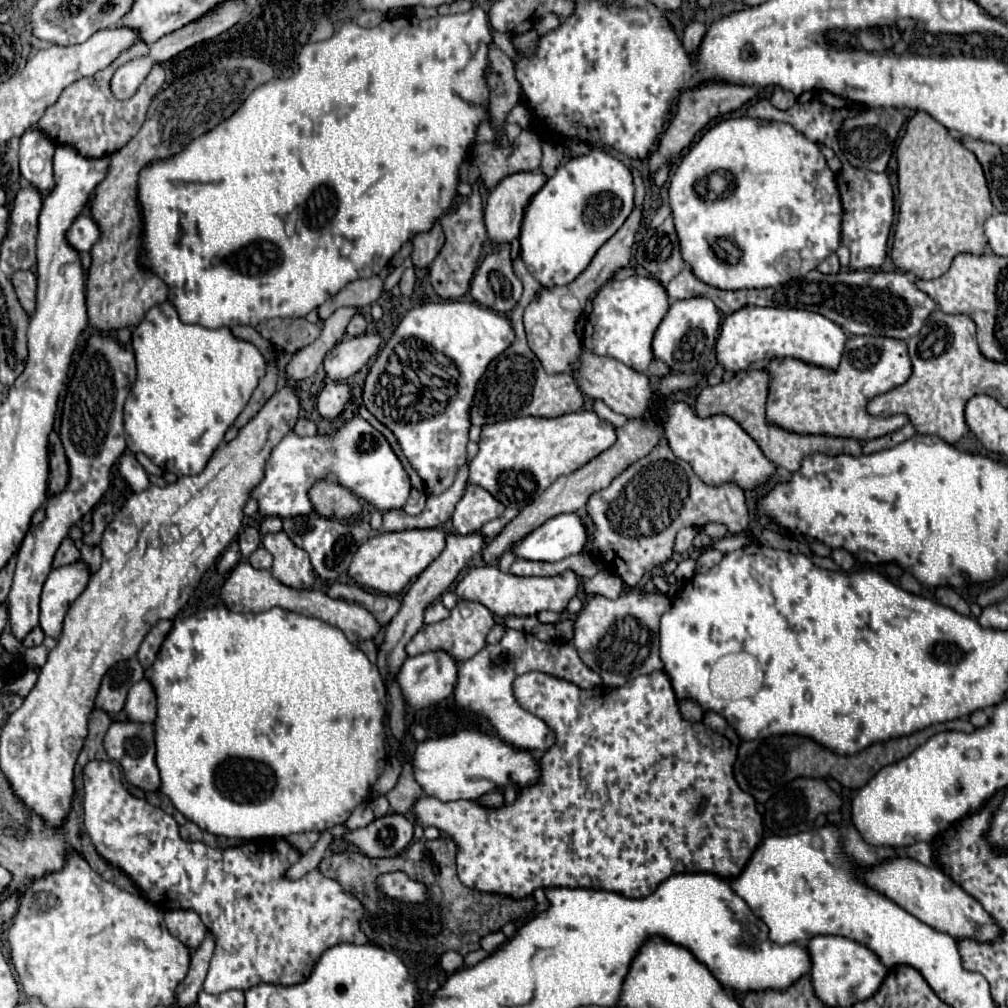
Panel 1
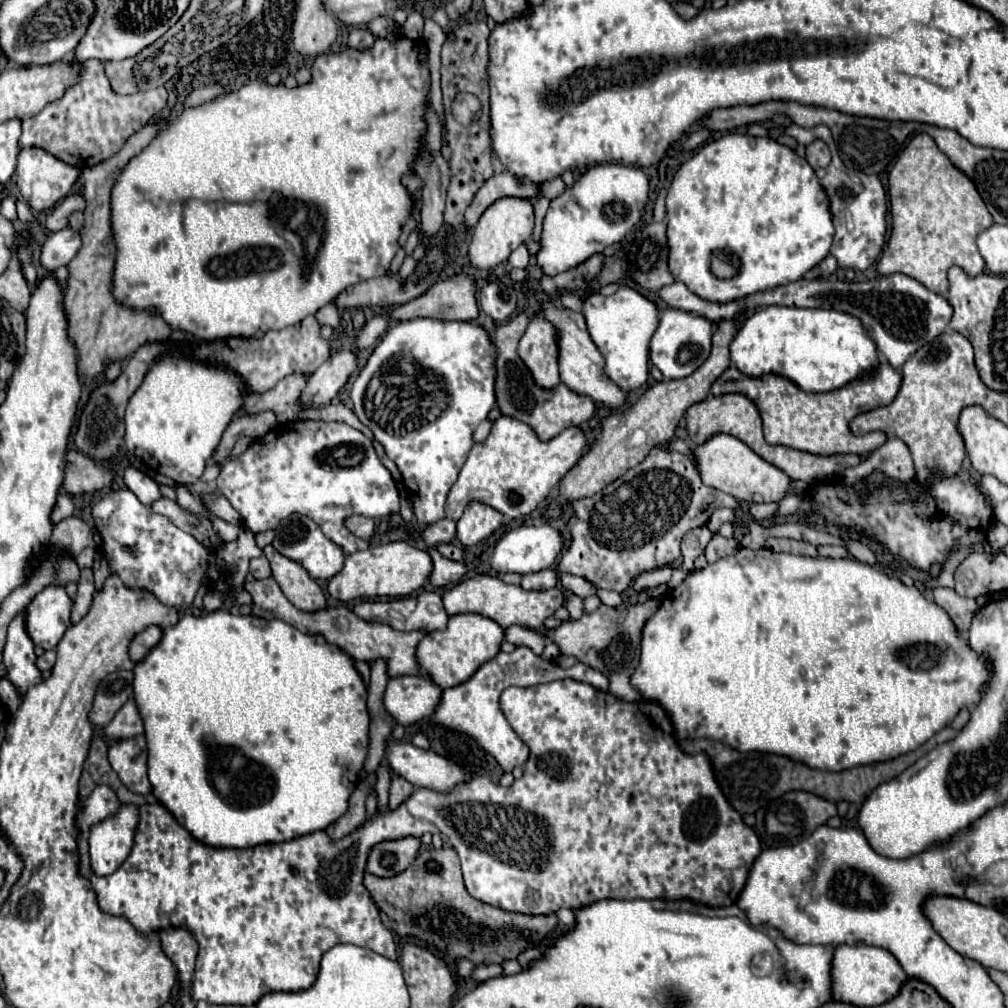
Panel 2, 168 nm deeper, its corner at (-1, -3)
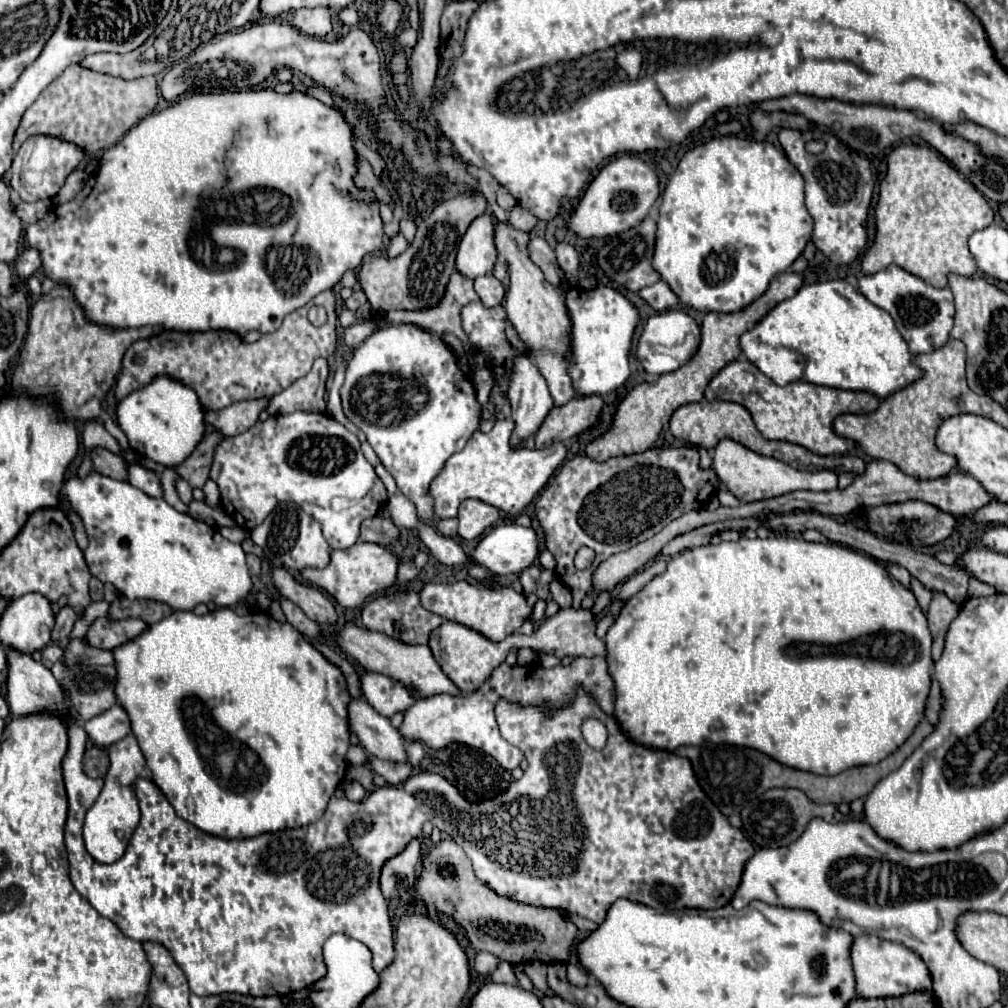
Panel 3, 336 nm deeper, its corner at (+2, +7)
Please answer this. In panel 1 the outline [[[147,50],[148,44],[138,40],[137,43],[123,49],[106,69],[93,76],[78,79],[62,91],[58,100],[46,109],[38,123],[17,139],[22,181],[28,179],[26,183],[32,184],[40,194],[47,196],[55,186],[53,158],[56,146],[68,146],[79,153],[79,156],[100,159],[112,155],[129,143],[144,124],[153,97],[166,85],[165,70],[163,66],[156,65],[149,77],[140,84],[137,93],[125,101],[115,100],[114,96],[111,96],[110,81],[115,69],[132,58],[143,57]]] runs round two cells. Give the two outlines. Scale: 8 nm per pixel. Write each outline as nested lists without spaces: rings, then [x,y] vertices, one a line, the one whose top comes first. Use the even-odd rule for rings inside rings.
[[[138,40],[137,43],[123,49],[106,69],[98,71],[93,76],[78,79],[66,87],[33,128],[43,131],[54,145],[71,147],[82,157],[100,159],[122,149],[138,133],[144,124],[153,97],[166,85],[165,70],[163,66],[156,65],[153,72],[149,73],[149,77],[140,84],[137,93],[125,101],[115,100],[114,96],[111,96],[111,77],[114,76],[115,69],[131,61],[132,58],[143,57],[143,54],[147,54],[147,50],[148,44]]]
[[[38,128],[27,130],[17,141],[22,181],[28,179],[26,183],[47,196],[55,186],[53,158],[57,145]]]

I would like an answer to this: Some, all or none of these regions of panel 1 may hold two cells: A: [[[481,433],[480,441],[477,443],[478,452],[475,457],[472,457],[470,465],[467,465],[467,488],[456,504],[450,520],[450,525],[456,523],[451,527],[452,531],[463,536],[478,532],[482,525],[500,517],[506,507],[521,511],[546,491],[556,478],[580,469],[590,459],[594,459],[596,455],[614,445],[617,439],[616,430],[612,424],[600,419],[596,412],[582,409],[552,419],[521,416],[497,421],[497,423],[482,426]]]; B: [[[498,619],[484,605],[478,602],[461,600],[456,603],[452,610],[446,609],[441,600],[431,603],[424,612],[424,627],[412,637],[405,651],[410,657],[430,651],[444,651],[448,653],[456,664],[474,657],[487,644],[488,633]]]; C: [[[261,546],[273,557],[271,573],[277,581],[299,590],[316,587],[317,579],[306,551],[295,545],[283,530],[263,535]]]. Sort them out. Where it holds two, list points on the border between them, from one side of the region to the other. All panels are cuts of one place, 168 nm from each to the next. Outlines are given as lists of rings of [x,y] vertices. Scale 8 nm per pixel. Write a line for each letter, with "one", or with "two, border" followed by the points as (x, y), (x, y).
A: two, border (467, 486), (469, 484), (481, 486), (504, 508)
B: two, border (450, 610), (446, 618), (425, 625)
C: one

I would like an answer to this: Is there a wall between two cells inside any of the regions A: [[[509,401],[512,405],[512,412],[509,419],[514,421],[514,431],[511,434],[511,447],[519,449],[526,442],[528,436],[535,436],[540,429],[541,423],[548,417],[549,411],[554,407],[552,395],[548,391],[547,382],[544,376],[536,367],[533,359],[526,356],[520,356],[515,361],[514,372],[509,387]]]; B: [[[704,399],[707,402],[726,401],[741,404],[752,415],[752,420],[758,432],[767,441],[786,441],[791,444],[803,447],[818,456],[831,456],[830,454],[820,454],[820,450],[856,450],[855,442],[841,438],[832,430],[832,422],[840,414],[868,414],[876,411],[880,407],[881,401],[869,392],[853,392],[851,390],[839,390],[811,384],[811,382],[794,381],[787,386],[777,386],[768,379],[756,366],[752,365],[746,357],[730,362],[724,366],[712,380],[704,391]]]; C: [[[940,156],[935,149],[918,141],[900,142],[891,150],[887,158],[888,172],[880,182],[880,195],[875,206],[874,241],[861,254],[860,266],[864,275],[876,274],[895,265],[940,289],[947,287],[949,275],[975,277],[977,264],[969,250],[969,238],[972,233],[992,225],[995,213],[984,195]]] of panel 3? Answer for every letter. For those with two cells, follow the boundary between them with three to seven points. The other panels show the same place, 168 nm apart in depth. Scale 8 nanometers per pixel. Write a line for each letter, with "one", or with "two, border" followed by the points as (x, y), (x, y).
A: one
B: one
C: one

